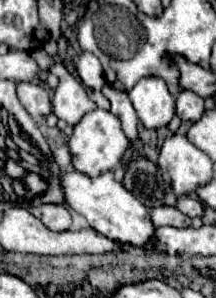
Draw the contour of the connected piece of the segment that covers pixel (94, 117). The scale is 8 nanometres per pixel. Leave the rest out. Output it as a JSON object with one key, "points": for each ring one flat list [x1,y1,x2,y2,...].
{"points":[[95,109,89,111,81,117,81,121,73,127,73,135,69,137,69,149,71,149,71,161,73,167,85,175,97,177,109,169,113,169,121,155,127,149,129,139,125,137,123,129,121,129,121,121,117,115,113,115,111,111,105,109]]}

